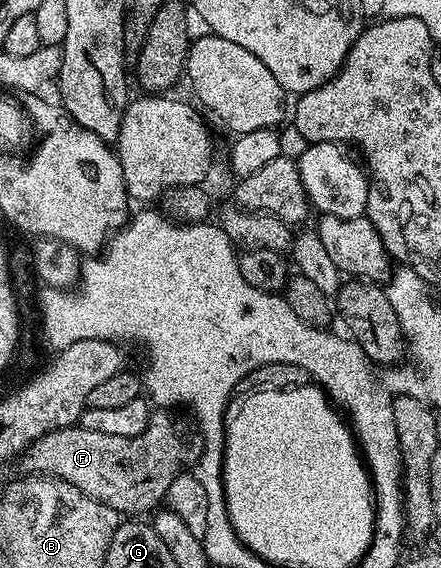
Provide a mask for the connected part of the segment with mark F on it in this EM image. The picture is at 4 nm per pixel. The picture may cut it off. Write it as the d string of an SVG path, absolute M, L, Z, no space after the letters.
M167 409L152 412L146 429L133 437L100 433L85 429L82 425L53 430L24 449L17 461L19 473L46 474L63 479L91 499L109 505L120 515L139 517L142 516L139 515L141 513L148 514L160 506L169 493L169 485L173 485L173 477L177 477L184 470L183 458L186 457L187 451L198 452L201 447L200 432L190 422L187 424L185 420L174 419L171 415L174 414Z

